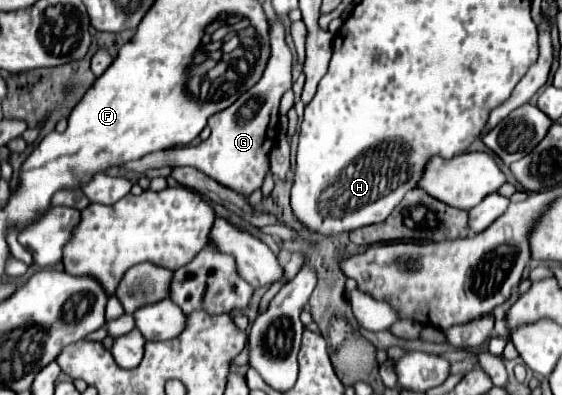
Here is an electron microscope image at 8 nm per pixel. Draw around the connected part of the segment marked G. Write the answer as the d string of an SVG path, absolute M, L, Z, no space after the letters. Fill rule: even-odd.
M279 22L271 24L271 58L269 64L261 76L261 80L247 90L235 104L231 104L227 110L217 112L209 118L211 136L197 146L183 146L173 150L161 150L145 154L139 160L121 164L123 170L139 172L143 174L149 168L161 168L161 166L193 166L215 182L221 182L223 186L241 192L243 196L251 196L255 190L261 188L265 174L269 172L269 152L277 140L277 124L279 124L279 100L281 96L291 90L291 64L293 54L285 42L285 30Z

